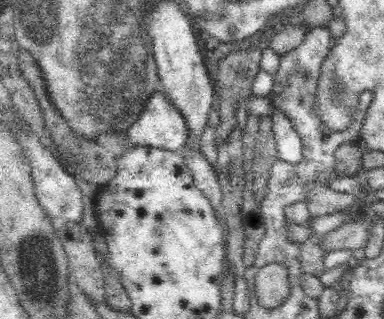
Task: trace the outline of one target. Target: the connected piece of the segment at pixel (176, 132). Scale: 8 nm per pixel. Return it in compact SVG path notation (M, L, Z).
M162 88L156 89L148 97L127 131L132 145L168 151L184 147L187 136L183 116L172 107Z

